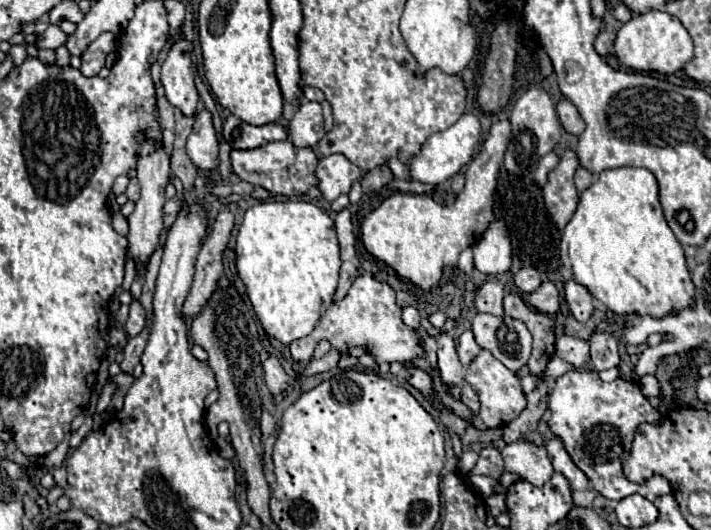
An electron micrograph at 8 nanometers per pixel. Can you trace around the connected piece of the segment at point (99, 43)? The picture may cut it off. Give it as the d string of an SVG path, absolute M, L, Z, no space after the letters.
M105 32L95 42L91 42L91 46L81 56L81 68L79 68L81 74L87 78L97 76L99 70L105 66L105 56L111 50L115 50L115 46L117 46L117 36L111 32Z

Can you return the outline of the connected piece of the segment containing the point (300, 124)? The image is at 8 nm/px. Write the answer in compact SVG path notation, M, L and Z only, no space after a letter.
M301 100L295 118L289 122L289 140L297 148L315 148L323 138L323 114L317 102Z

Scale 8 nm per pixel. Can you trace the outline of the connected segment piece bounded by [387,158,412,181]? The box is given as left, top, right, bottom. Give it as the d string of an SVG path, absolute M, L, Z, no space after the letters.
M392 158L388 160L387 166L391 169L396 178L412 181L408 167L405 164L402 164L398 159Z

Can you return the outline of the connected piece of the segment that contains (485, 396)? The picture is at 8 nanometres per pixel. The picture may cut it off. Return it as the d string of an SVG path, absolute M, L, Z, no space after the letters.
M483 354L483 356L477 356L473 360L473 390L475 390L475 394L479 396L479 402L481 402L481 414L479 414L479 418L473 420L473 424L479 430L498 428L509 424L511 420L521 414L521 410L527 404L519 378L515 374L511 374L511 370L507 370L491 354Z

